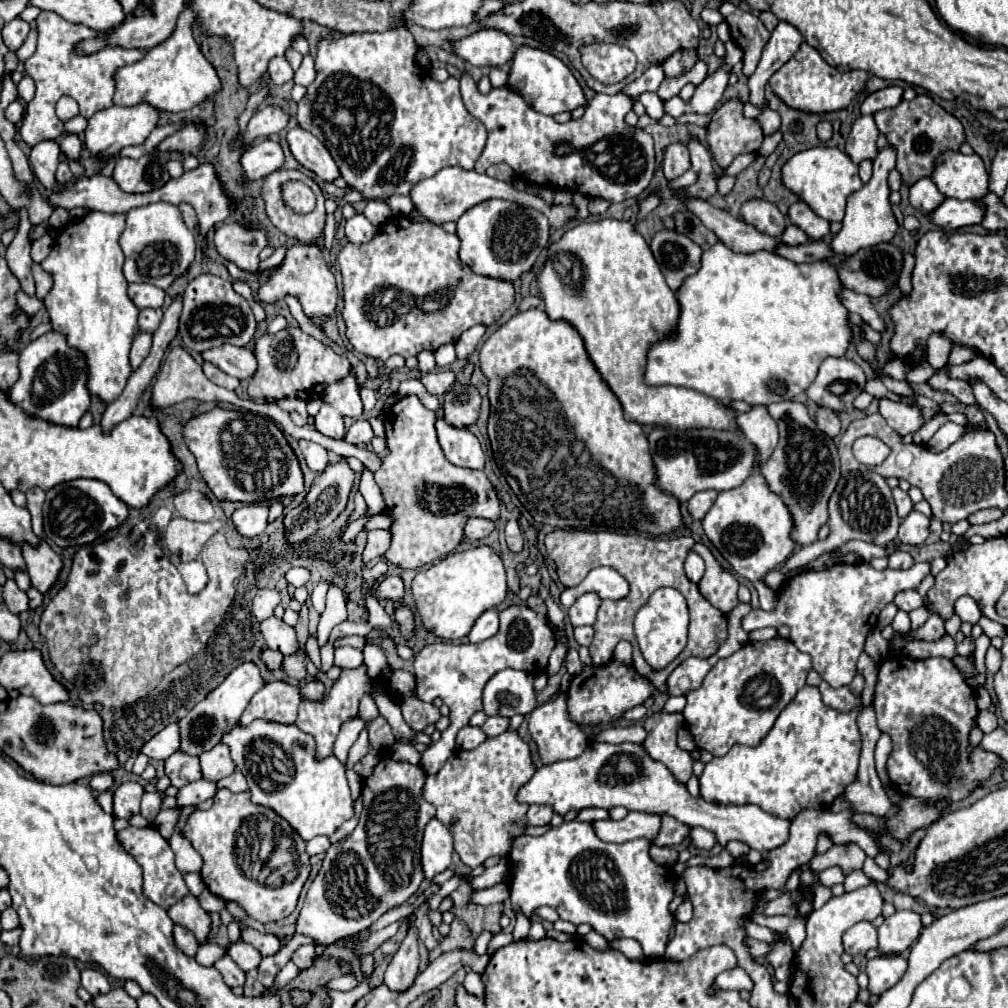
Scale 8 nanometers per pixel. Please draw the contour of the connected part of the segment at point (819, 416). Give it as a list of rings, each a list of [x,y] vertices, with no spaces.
[[[820,407],[816,411],[816,425],[822,433],[826,433],[828,437],[836,437],[840,433],[840,421],[836,417],[836,413],[832,409],[826,409],[826,407]]]

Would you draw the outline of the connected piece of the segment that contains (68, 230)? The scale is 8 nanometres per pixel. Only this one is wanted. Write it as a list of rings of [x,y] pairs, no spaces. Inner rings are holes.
[[[88,213],[84,219],[66,225],[58,233],[50,255],[40,263],[54,279],[44,299],[50,321],[54,329],[66,337],[66,343],[84,355],[88,365],[86,389],[104,405],[118,399],[126,387],[132,373],[128,353],[134,333],[138,331],[138,307],[126,295],[128,283],[122,273],[124,253],[118,245],[124,221],[126,215],[120,213]]]

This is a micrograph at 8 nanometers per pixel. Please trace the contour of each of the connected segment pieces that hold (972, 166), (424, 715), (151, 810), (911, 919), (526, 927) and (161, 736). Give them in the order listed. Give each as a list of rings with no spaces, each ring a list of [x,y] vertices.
[[[948,151],[948,155],[940,155],[940,163],[936,163],[932,181],[946,197],[954,197],[954,199],[982,199],[988,193],[988,171],[984,167],[984,161],[976,153],[964,155],[964,153]]]
[[[408,695],[404,699],[402,715],[404,715],[404,721],[414,731],[422,731],[422,729],[426,729],[428,725],[432,725],[432,723],[436,723],[440,719],[440,713],[432,703],[424,703],[424,701],[416,699],[414,695]]]
[[[154,791],[154,793],[146,793],[142,797],[142,817],[148,819],[150,823],[154,823],[158,811],[160,811],[160,795]]]
[[[896,911],[878,927],[878,951],[882,957],[900,955],[912,947],[922,929],[920,915],[914,911]]]
[[[516,909],[514,913],[516,913],[516,925],[514,925],[512,937],[514,937],[516,941],[520,941],[520,939],[524,939],[524,937],[528,935],[528,931],[530,931],[530,919],[528,919],[520,909]]]
[[[170,723],[160,733],[156,733],[150,741],[146,741],[140,751],[150,759],[168,759],[172,753],[178,751],[178,747],[180,747],[178,725]]]

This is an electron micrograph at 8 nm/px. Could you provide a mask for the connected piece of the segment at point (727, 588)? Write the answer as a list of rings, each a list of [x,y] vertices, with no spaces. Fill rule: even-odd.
[[[696,543],[692,547],[704,561],[706,561],[706,577],[698,583],[700,593],[722,613],[730,613],[738,605],[738,581],[734,575],[722,569],[722,565],[716,561],[716,557],[710,553],[710,549],[704,543]]]

